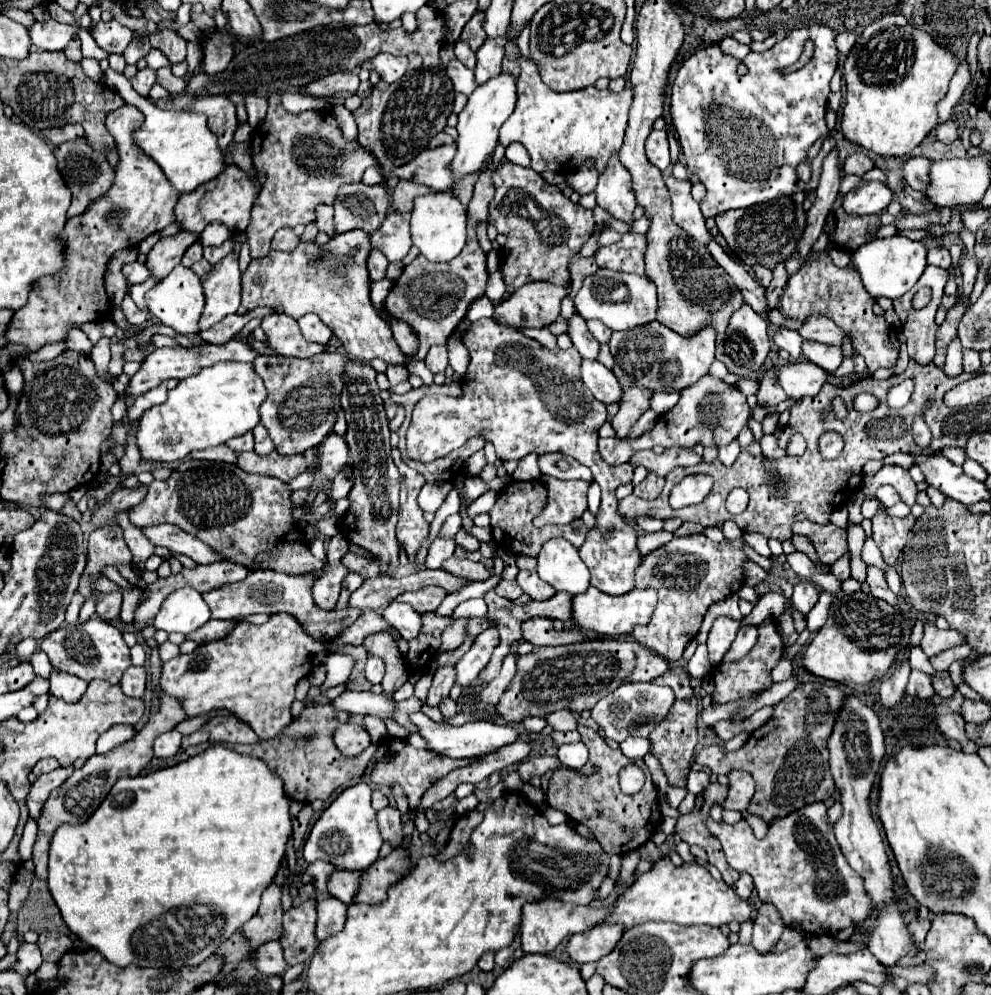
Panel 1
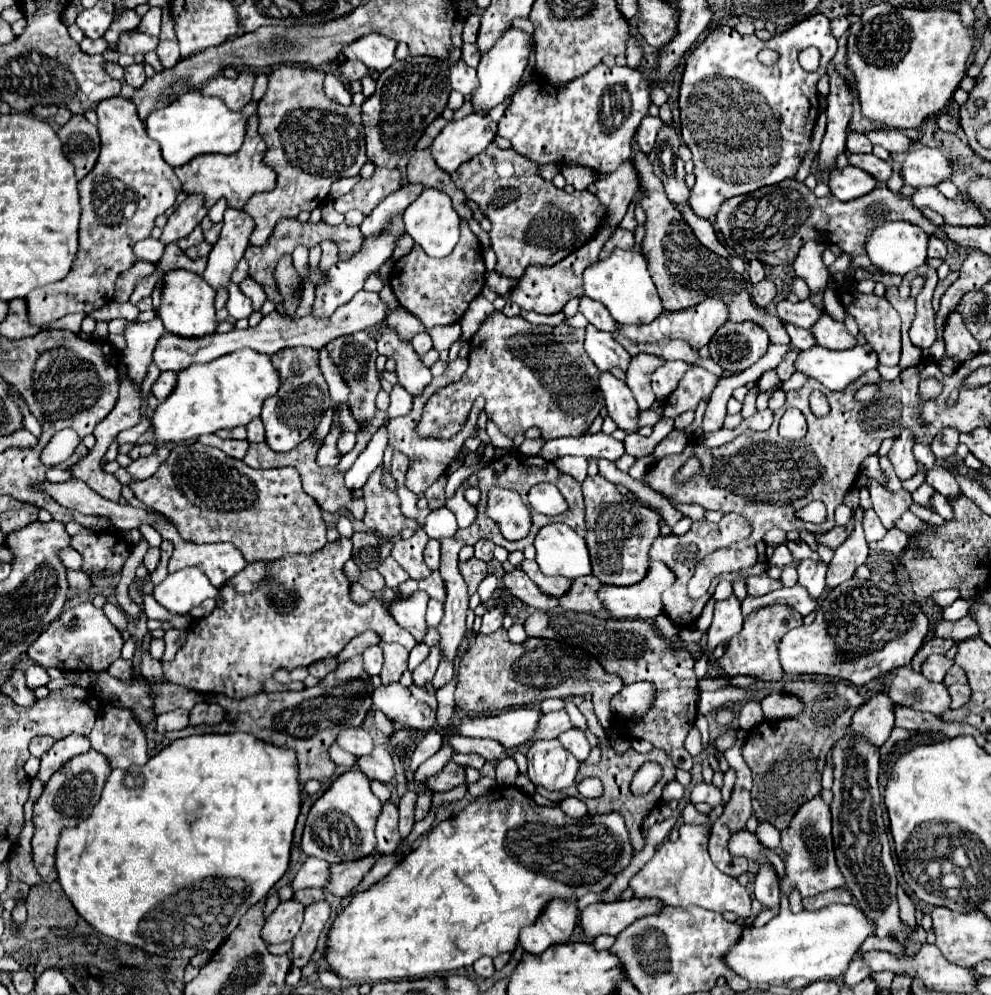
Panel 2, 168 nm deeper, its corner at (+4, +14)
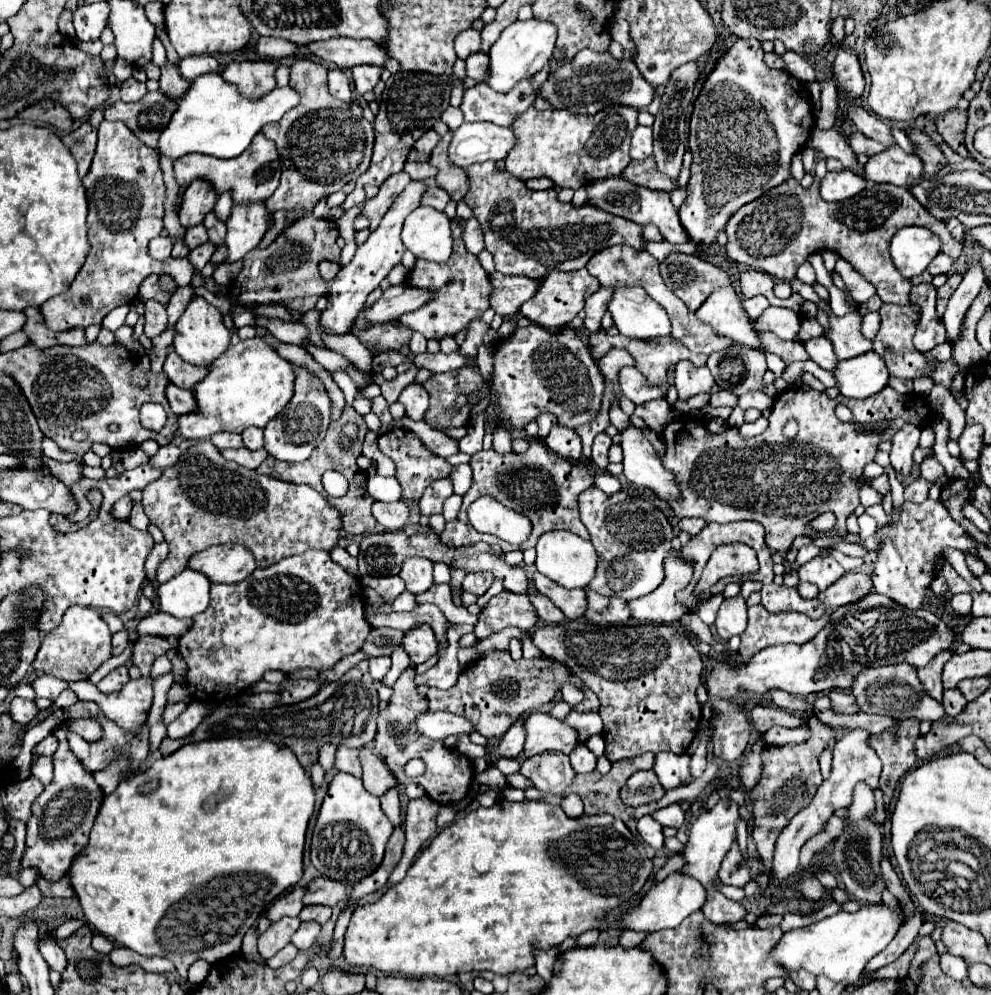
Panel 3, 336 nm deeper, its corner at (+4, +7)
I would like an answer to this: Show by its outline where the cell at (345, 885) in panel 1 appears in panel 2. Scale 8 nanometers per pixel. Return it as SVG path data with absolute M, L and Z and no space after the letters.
M307 858L307 862L301 866L301 870L297 872L297 876L291 882L293 892L303 890L303 888L323 888L323 884L327 882L327 872L329 872L327 862Z

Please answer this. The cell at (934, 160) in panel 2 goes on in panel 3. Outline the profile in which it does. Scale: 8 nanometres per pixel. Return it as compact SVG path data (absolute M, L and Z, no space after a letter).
M899 145L873 155L865 165L865 179L875 183L891 183L909 187L923 177L923 161L917 155L907 155Z

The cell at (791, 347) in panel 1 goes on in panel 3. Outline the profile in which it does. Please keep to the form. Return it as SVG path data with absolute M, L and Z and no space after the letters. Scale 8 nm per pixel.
M817 337L817 339L807 339L805 343L805 351L809 353L809 357L823 369L831 371L835 369L837 365L837 357L833 353L833 347L831 347L831 341L825 339L825 337Z

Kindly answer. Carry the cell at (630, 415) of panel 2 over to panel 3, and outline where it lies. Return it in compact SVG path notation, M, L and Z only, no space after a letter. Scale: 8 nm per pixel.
M631 421L621 431L621 447L623 447L623 475L627 481L651 489L659 499L669 501L671 497L679 497L679 487L671 471L667 471L659 457L655 455L653 445L645 439L639 427Z

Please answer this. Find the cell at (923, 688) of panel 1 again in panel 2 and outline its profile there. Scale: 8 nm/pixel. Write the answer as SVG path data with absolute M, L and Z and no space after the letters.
M929 656L929 660L925 660L921 672L931 682L943 682L943 678L951 666L953 666L953 660L947 656Z

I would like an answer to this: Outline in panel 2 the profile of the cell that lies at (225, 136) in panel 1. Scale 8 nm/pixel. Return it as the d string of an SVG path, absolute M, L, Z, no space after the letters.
M239 72L237 78L225 78L223 74L213 76L201 90L209 96L219 96L231 110L241 110L245 104L251 102L251 92L255 84L253 72Z

